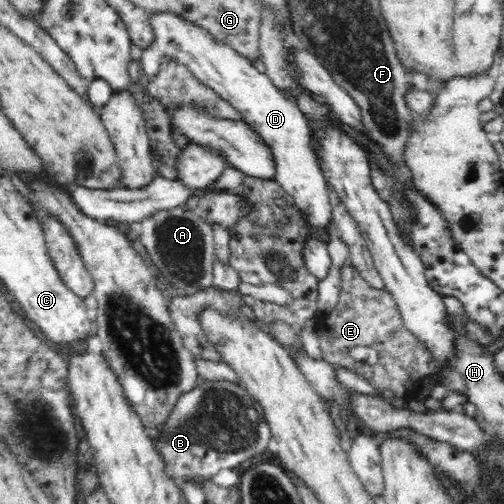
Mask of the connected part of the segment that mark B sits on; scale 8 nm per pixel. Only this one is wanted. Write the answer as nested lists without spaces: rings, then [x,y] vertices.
[[[199,378],[194,388],[178,397],[174,408],[161,425],[160,428],[147,429],[147,434],[162,457],[165,473],[180,488],[184,484],[194,483],[194,480],[210,478],[222,468],[238,468],[244,460],[266,451],[271,439],[271,431],[260,403],[250,397],[241,384],[226,380],[212,381]]]

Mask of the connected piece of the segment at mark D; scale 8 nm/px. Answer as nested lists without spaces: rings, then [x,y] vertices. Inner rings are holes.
[[[162,11],[148,16],[148,22],[152,25],[154,40],[144,49],[142,62],[150,64],[150,60],[156,62],[156,56],[162,58],[164,55],[178,59],[196,79],[238,109],[242,120],[270,147],[276,163],[274,180],[294,199],[295,207],[304,214],[310,229],[315,234],[318,230],[327,230],[333,220],[329,197],[332,188],[326,182],[317,155],[310,146],[312,130],[297,104],[287,100],[270,77],[260,73],[250,59],[232,49],[232,45],[216,41],[202,25]]]

